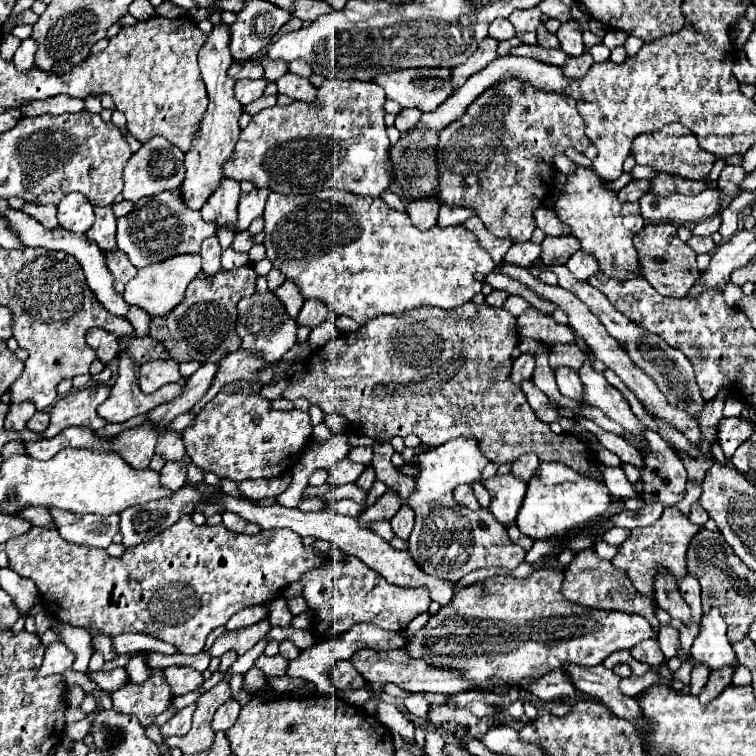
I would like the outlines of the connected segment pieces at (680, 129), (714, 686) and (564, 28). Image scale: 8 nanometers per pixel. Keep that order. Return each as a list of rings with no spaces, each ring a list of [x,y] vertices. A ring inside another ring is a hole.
[[[679,123],[664,126],[655,134],[637,136],[633,140],[631,154],[635,156],[637,164],[645,164],[645,166],[651,166],[659,172],[683,176],[683,178],[689,178],[689,180],[705,180],[707,174],[711,172],[713,164],[715,164],[715,154],[703,150],[697,144],[697,138],[691,134],[691,131]]]
[[[731,668],[731,670],[723,670],[723,674],[711,674],[711,676],[709,676],[709,682],[705,684],[703,692],[699,694],[699,700],[701,700],[703,704],[707,704],[707,702],[711,702],[713,698],[717,698],[717,696],[725,690],[725,686],[731,684],[731,676],[733,676],[733,668]]]
[[[573,18],[565,24],[561,24],[561,28],[557,30],[557,38],[561,42],[561,50],[567,54],[567,56],[579,56],[585,52],[585,46],[583,46],[583,30],[579,26],[579,22],[575,22]]]

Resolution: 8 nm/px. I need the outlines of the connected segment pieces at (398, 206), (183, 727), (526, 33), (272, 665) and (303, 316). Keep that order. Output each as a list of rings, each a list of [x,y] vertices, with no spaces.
[[[385,190],[383,194],[381,194],[381,198],[385,200],[385,204],[389,206],[389,208],[395,208],[395,210],[405,210],[405,200],[401,200],[397,194],[393,194],[391,190]]]
[[[195,704],[179,710],[171,720],[167,720],[161,726],[161,736],[169,738],[169,736],[183,736],[183,734],[187,734],[187,730],[191,728],[191,716],[193,716],[193,712],[195,712]]]
[[[539,8],[515,10],[509,16],[509,22],[515,26],[515,36],[525,44],[537,44],[537,26],[541,24],[543,12]]]
[[[261,654],[255,660],[255,668],[259,668],[265,676],[283,676],[283,670],[287,668],[287,660],[283,656],[271,656],[267,658],[265,654]]]
[[[305,300],[303,308],[301,308],[299,316],[297,316],[297,324],[315,328],[315,326],[323,324],[329,316],[331,316],[331,310],[327,310],[327,306],[323,306],[321,302],[307,302]]]

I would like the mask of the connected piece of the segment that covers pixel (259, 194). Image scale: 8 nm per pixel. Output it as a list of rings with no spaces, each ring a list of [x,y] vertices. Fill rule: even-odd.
[[[255,188],[255,190],[249,192],[249,194],[241,194],[239,208],[237,208],[239,216],[237,216],[237,222],[235,222],[235,232],[247,230],[249,224],[251,224],[257,216],[263,214],[267,196],[269,196],[269,188]]]

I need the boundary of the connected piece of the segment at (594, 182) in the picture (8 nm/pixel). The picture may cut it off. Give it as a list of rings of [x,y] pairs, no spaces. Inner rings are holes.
[[[577,168],[575,174],[567,176],[567,182],[557,200],[557,214],[563,222],[573,228],[573,236],[581,242],[581,250],[595,256],[599,262],[599,272],[617,278],[621,282],[639,278],[641,264],[639,254],[633,246],[633,236],[645,226],[637,202],[619,202],[615,192],[603,188],[601,180],[589,168]]]

